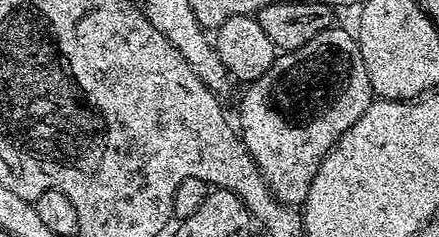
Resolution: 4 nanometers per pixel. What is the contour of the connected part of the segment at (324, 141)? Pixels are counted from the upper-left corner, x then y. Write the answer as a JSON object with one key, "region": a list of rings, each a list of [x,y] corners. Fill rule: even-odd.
{"region":[[[339,26],[322,30],[322,34],[310,38],[306,46],[277,55],[270,70],[245,88],[248,89],[240,100],[240,139],[254,158],[273,196],[284,204],[303,205],[310,182],[314,174],[318,174],[318,166],[322,166],[328,151],[340,141],[346,130],[350,130],[350,126],[354,126],[354,122],[358,122],[358,118],[362,118],[362,114],[366,114],[374,99],[366,62],[362,62],[359,39]]]}

